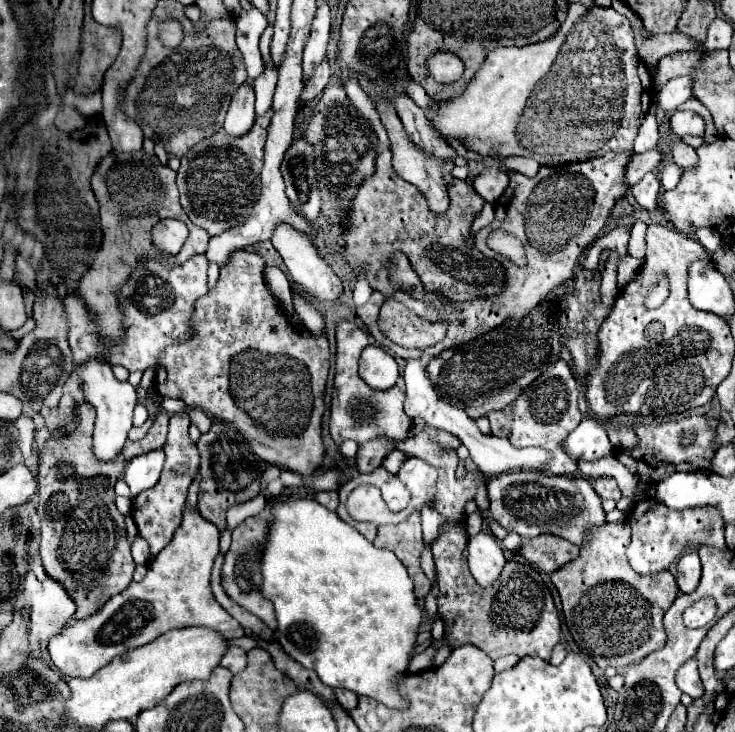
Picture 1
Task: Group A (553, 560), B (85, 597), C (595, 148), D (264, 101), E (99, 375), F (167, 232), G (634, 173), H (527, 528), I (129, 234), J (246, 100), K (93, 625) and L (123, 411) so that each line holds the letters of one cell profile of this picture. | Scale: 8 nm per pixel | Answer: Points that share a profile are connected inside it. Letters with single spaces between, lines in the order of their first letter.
A
B
C
D
E L
F
G
H
I
J
K

